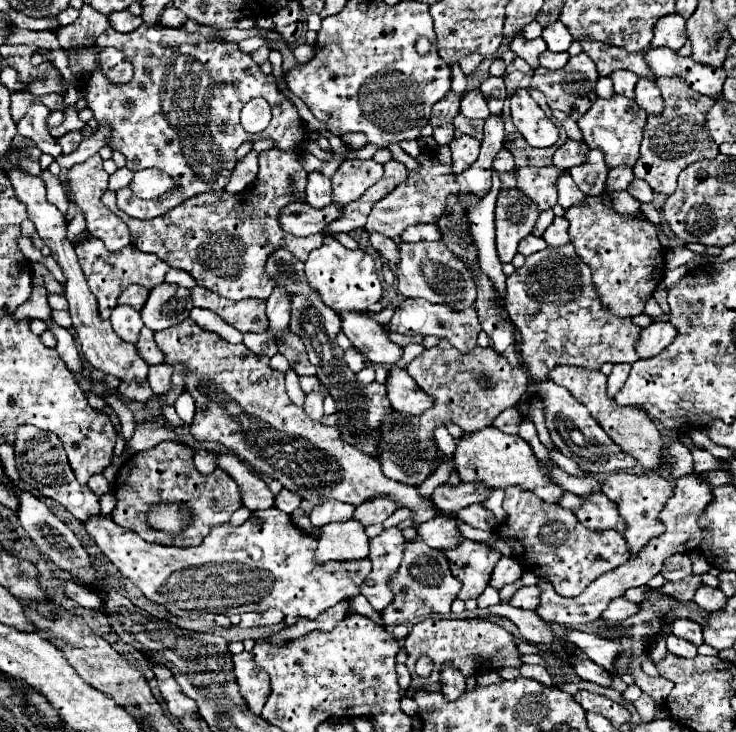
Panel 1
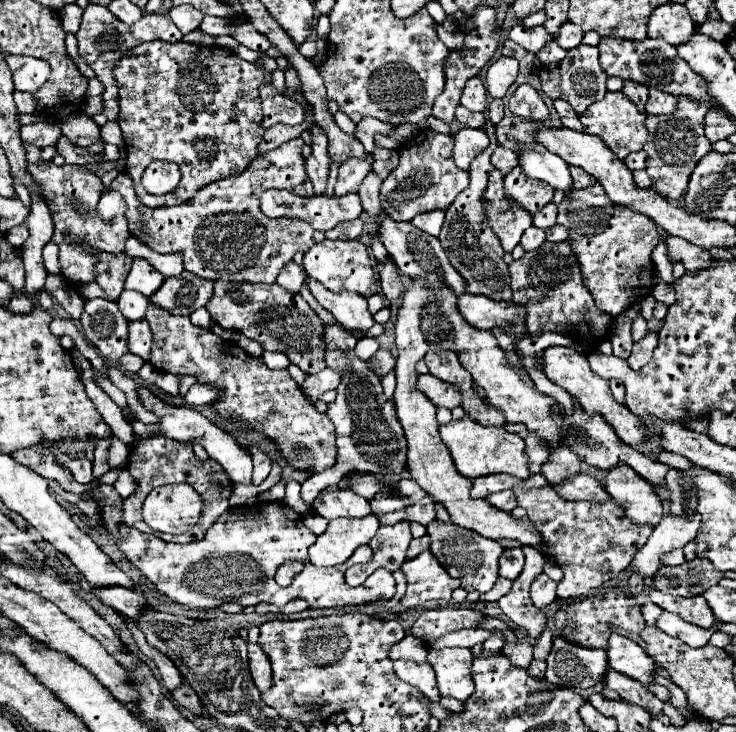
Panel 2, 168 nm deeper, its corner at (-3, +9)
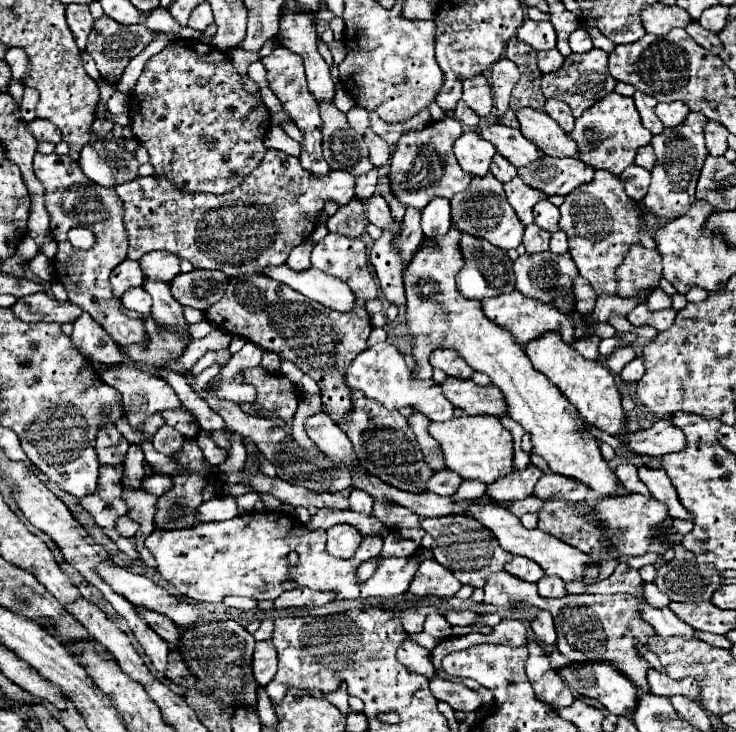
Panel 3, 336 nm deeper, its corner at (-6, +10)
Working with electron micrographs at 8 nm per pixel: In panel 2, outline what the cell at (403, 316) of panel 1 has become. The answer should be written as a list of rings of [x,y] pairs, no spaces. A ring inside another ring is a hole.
[[[461,295],[459,297],[459,311],[461,315],[475,327],[475,329],[505,329],[511,327],[515,337],[527,337],[525,321],[527,309],[513,301],[495,301],[485,295]]]

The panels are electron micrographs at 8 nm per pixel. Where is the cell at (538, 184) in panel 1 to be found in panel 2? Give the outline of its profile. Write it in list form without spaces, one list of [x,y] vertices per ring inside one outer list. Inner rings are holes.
[[[515,167],[509,175],[505,175],[503,185],[505,185],[507,199],[511,199],[513,203],[517,203],[529,213],[541,211],[553,199],[551,185],[527,177],[519,167]]]

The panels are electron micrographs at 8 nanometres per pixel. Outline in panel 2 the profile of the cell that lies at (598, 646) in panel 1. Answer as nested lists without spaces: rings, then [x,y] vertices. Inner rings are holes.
[[[613,633],[609,639],[609,667],[617,673],[623,673],[643,685],[651,685],[655,679],[657,663],[647,657],[643,647],[633,643],[631,639]]]

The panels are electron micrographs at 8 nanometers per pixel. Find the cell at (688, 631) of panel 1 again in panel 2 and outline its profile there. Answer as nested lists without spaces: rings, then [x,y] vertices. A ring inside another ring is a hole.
[[[649,589],[647,595],[663,611],[671,611],[671,613],[679,615],[687,623],[693,623],[693,625],[699,625],[699,627],[711,627],[717,621],[711,607],[707,605],[707,601],[701,595],[683,599],[683,597],[671,597],[669,594],[659,593],[657,589]]]

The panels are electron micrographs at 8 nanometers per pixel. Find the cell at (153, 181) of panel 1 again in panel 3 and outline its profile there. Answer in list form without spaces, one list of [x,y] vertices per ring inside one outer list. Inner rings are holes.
[[[266,150],[262,164],[244,178],[244,182],[234,188],[232,192],[206,196],[206,194],[180,194],[172,182],[158,180],[152,176],[138,176],[126,184],[116,188],[116,194],[124,202],[126,216],[124,224],[128,230],[128,258],[140,260],[146,252],[152,250],[166,250],[176,254],[180,260],[188,260],[194,268],[206,270],[220,270],[226,276],[234,278],[238,274],[262,274],[262,268],[272,268],[284,264],[290,250],[310,238],[312,230],[316,228],[318,212],[322,210],[326,200],[334,200],[340,206],[348,204],[354,198],[354,184],[356,178],[350,172],[330,172],[324,178],[318,178],[306,172],[300,166],[300,160],[288,156],[280,150]]]

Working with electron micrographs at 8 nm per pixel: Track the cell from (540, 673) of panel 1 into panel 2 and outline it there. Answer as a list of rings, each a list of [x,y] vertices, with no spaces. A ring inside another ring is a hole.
[[[543,629],[543,633],[537,637],[535,641],[535,653],[533,657],[535,659],[547,659],[549,651],[551,651],[551,643],[553,643],[553,635],[551,635],[551,629]]]

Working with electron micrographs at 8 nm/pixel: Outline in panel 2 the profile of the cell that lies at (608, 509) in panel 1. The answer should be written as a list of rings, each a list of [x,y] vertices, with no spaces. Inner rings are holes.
[[[573,475],[573,477],[567,477],[561,485],[553,487],[563,499],[567,501],[607,501],[607,491],[589,475]]]

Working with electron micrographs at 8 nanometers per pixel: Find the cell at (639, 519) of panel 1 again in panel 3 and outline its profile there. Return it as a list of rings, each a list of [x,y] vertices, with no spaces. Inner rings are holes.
[[[624,462],[616,468],[616,476],[620,480],[620,484],[628,490],[628,492],[638,492],[638,494],[644,494],[644,496],[650,496],[648,488],[640,482],[638,474],[636,474],[636,466],[632,462]]]

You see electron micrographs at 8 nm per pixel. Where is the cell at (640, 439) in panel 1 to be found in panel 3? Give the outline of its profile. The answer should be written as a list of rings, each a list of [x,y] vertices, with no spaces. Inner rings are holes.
[[[546,332],[540,338],[534,338],[526,344],[526,354],[532,366],[546,374],[546,378],[560,388],[560,392],[578,408],[582,420],[598,430],[604,430],[614,436],[622,436],[626,428],[626,412],[620,404],[620,392],[614,382],[612,372],[598,360],[582,358],[570,344],[566,344],[558,334]]]

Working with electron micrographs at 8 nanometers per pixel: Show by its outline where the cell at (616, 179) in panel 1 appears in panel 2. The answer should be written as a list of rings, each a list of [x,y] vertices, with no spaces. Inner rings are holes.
[[[637,151],[637,153],[631,153],[627,159],[625,159],[625,165],[635,171],[635,169],[645,169],[645,159],[647,155],[643,151]]]

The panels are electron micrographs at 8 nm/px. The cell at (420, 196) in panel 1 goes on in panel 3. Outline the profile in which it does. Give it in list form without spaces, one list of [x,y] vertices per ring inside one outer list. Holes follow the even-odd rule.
[[[454,118],[430,122],[420,132],[404,134],[390,162],[390,188],[394,192],[394,198],[400,200],[404,206],[422,210],[432,198],[442,196],[450,200],[454,194],[466,190],[474,176],[458,168],[458,162],[454,160],[452,152],[452,144],[460,134],[462,134],[462,124]]]

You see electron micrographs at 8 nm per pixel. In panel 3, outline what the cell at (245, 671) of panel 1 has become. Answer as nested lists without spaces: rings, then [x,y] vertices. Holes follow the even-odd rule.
[[[272,640],[256,642],[252,670],[254,670],[254,678],[260,686],[266,686],[274,678],[274,674],[276,674],[276,650],[274,650]]]

